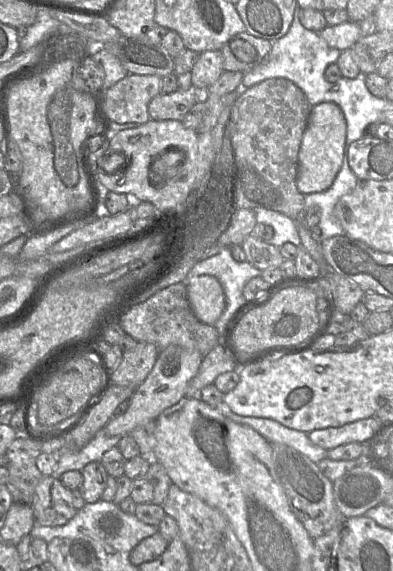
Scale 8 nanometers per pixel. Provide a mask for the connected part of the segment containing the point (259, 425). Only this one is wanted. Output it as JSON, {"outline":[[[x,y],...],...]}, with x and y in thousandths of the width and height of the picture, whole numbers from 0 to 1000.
{"outline":[[[573,704],[547,715],[583,734],[636,746],[687,776],[738,781],[779,797],[804,813],[835,802],[837,788],[794,776],[784,758],[728,748],[707,737],[684,732],[608,729],[590,722]]]}

